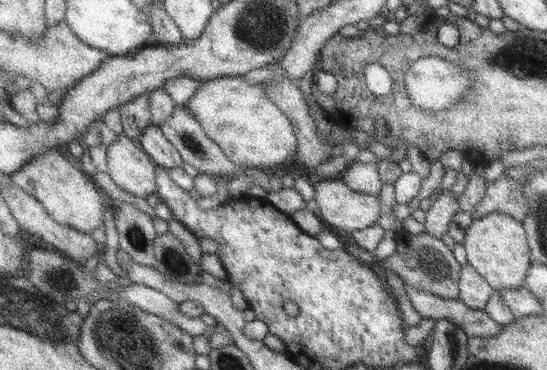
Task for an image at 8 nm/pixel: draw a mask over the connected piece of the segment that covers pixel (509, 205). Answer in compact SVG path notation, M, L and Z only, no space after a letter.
M499 176L489 178L486 195L471 216L476 220L488 214L501 213L522 221L528 216L528 210L530 207L524 197L524 182Z

